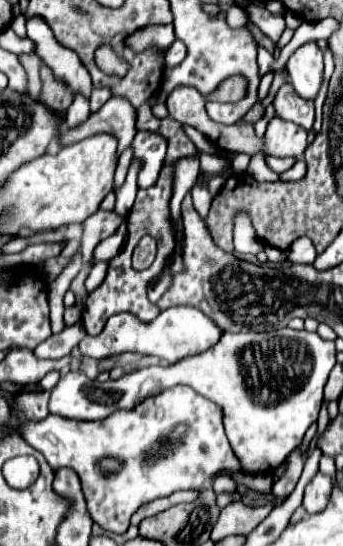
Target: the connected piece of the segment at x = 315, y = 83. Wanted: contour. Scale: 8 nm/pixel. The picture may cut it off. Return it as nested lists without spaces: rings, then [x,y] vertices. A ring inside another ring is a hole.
[[[316,42],[302,44],[286,62],[286,72],[294,92],[306,100],[314,100],[322,84],[322,50]]]

